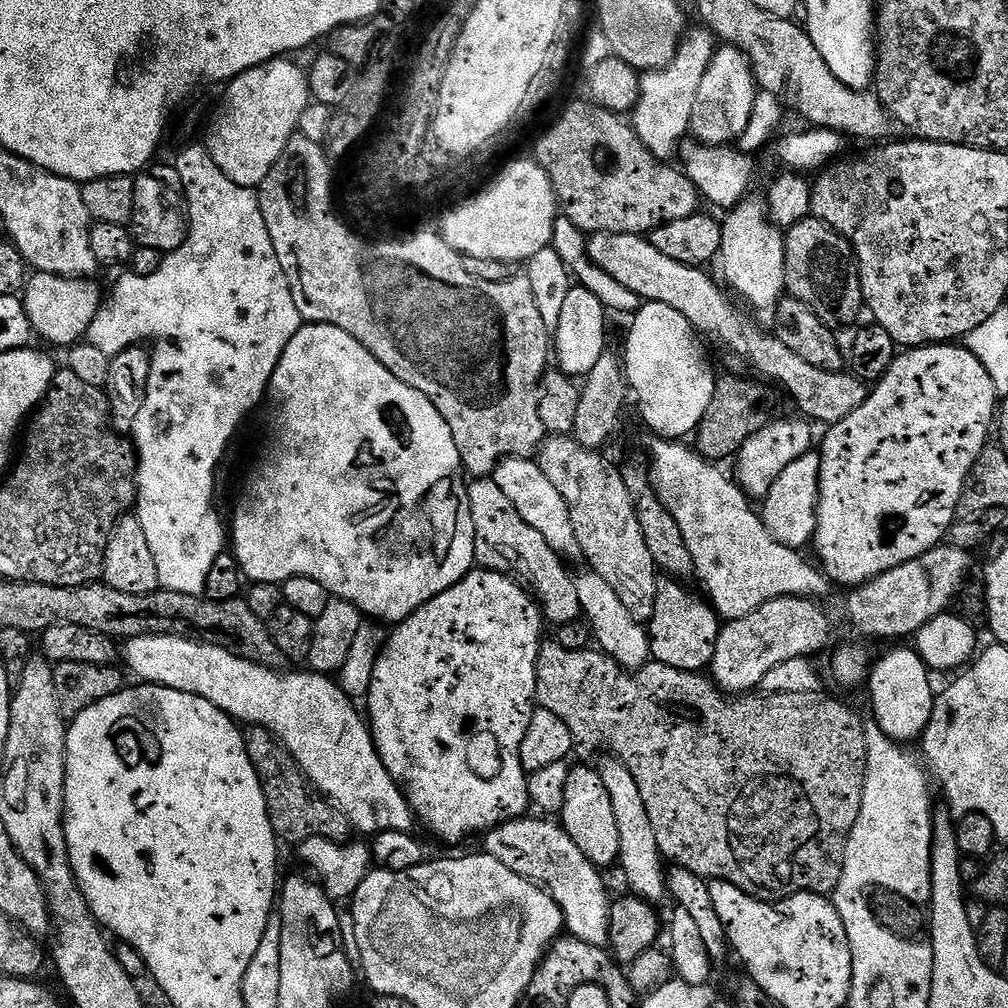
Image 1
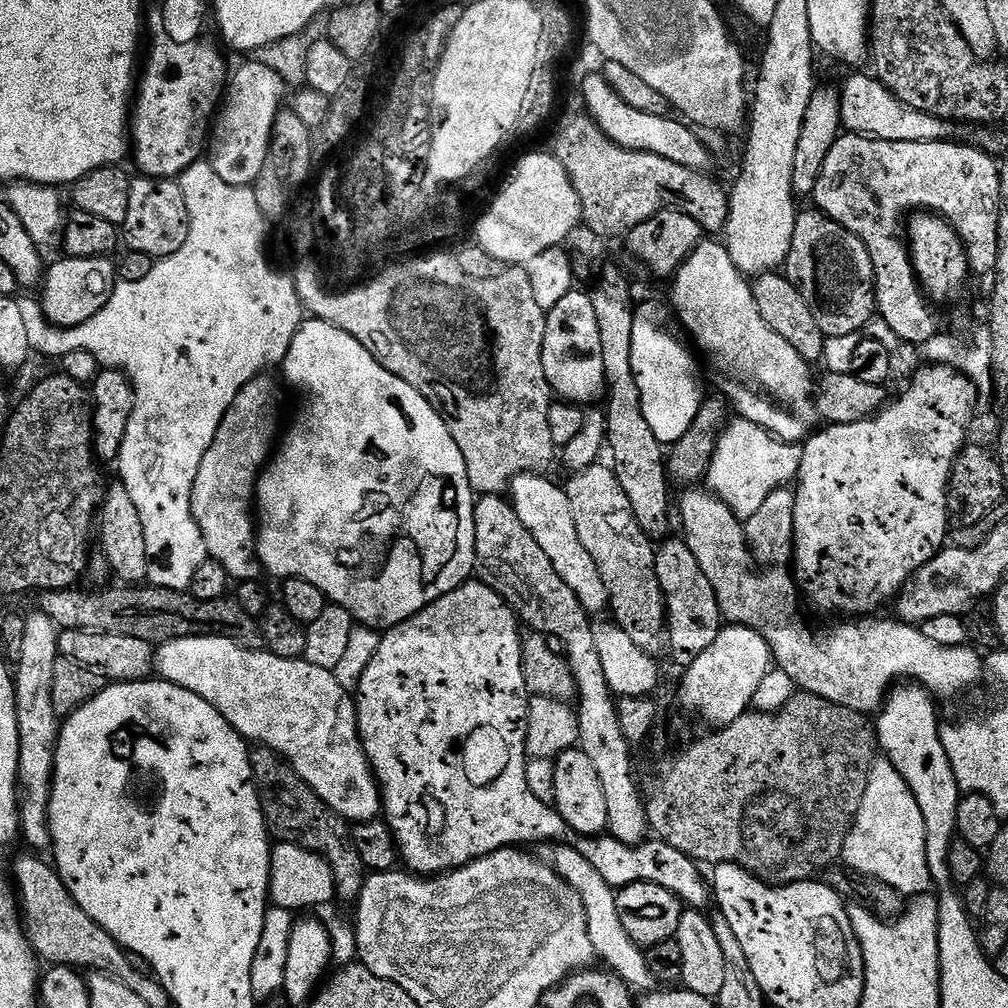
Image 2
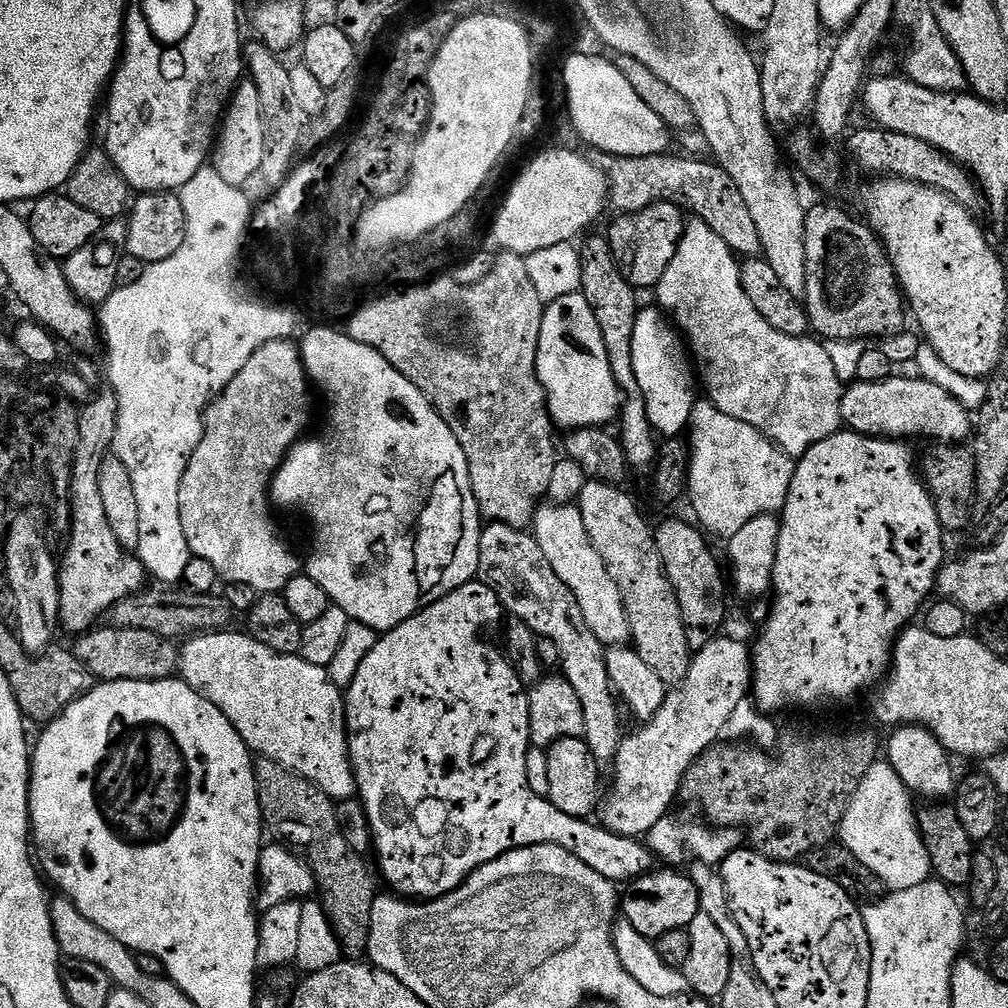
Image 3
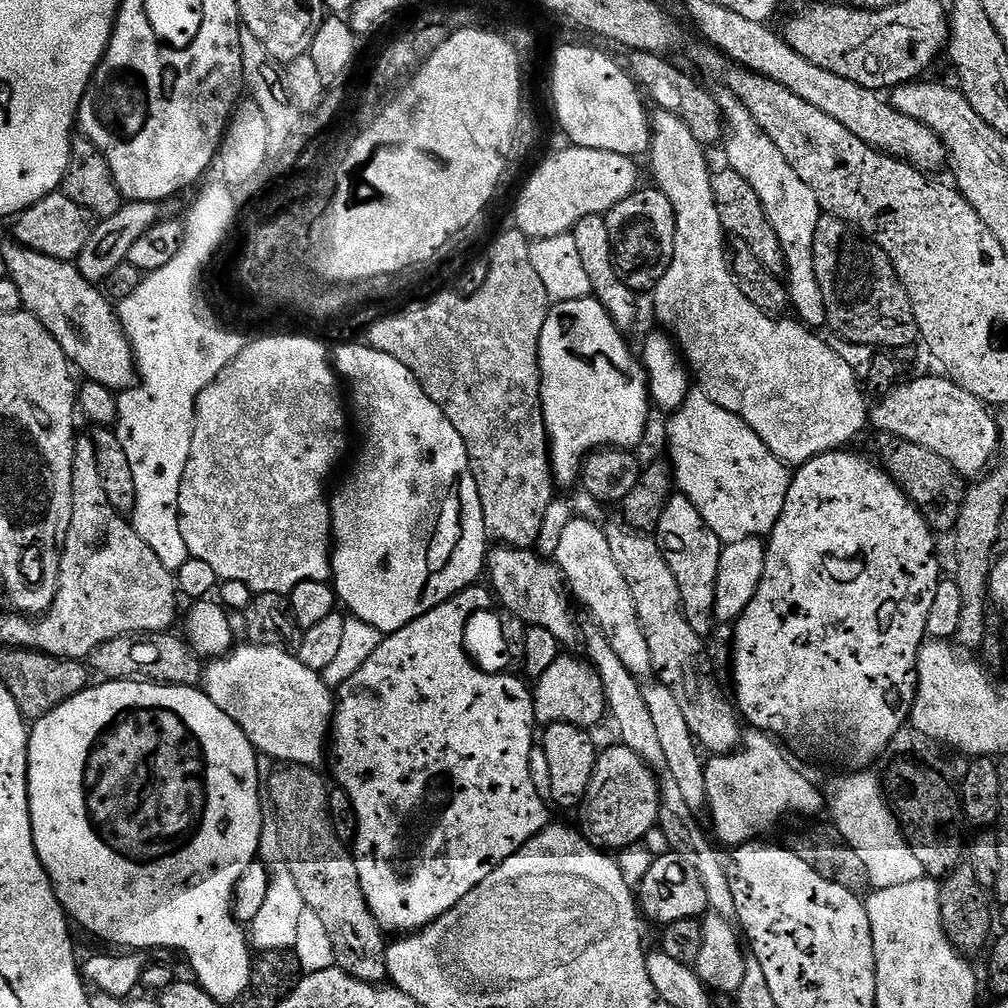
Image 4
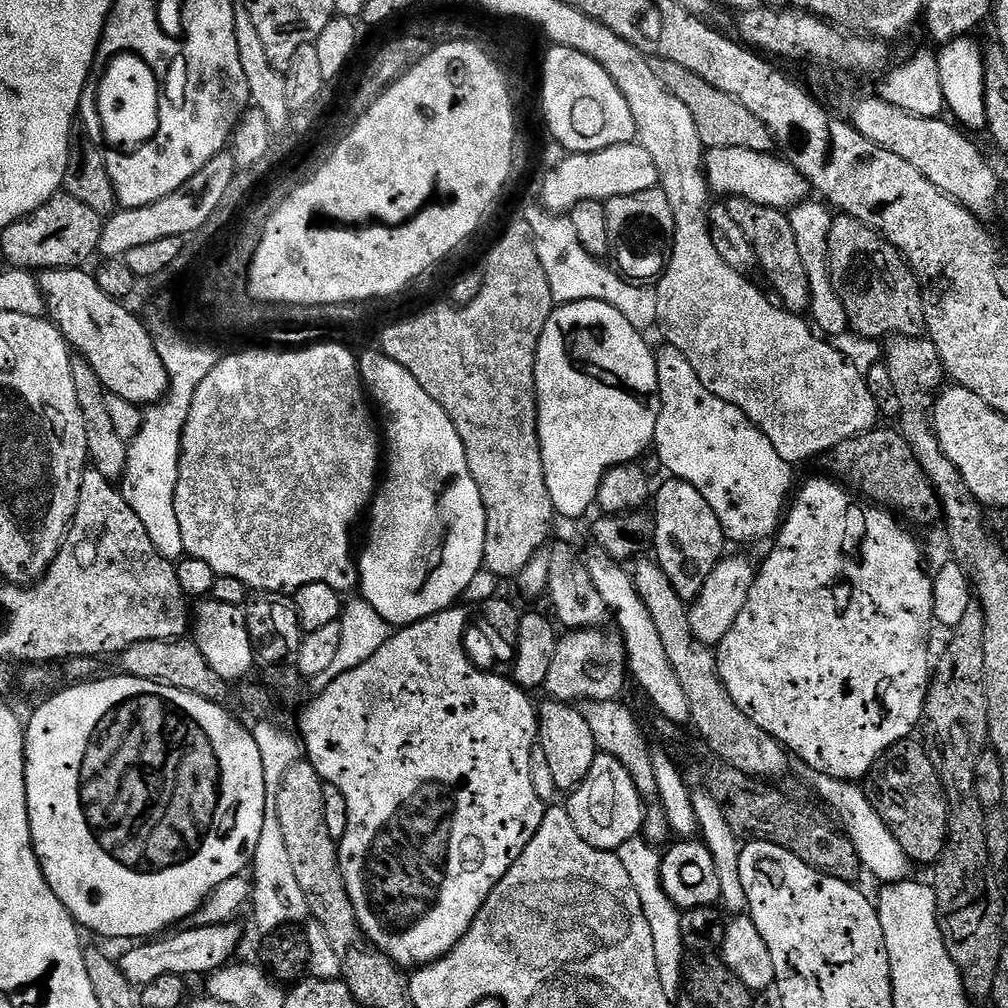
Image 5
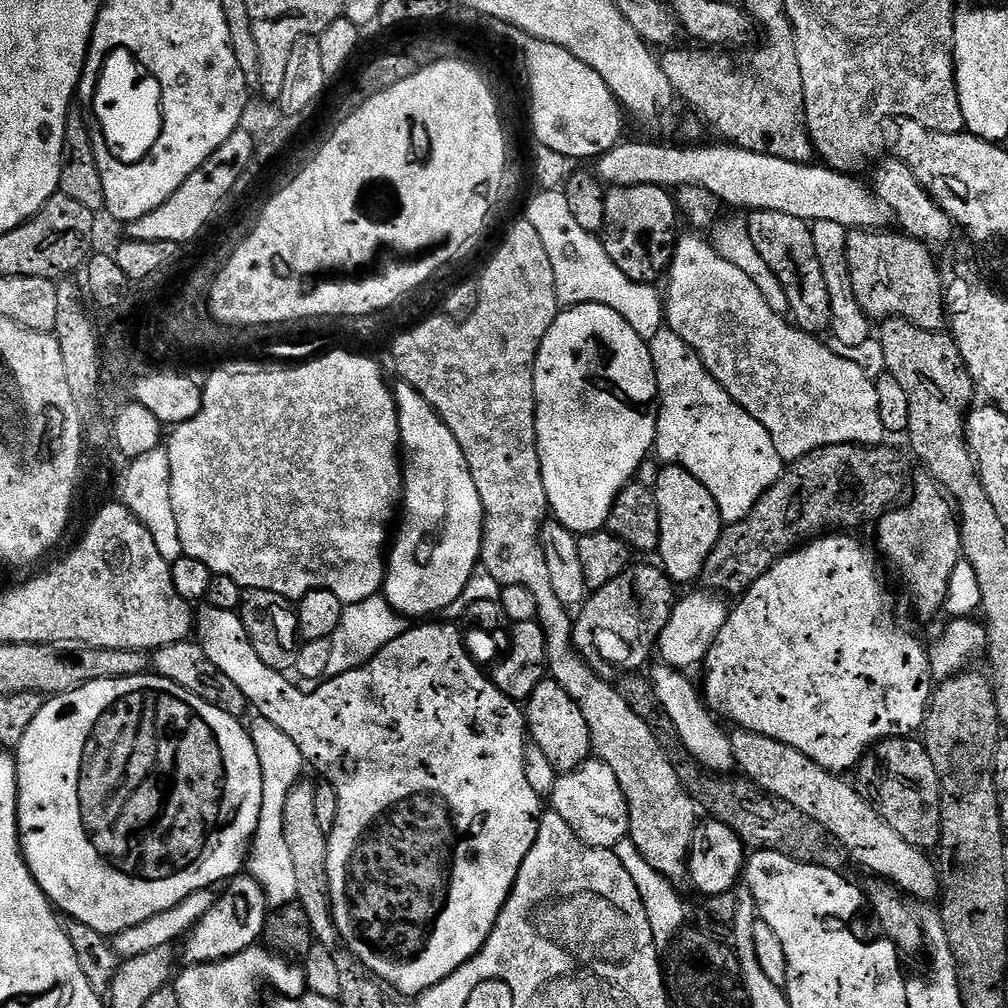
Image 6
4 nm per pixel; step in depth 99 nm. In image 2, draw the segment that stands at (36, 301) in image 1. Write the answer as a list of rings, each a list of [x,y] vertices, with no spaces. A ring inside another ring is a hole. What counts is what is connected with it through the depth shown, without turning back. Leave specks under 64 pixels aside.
[[[68,256],[63,259],[57,264],[49,263],[46,268],[46,275],[42,281],[44,317],[58,328],[73,328],[82,326],[82,322],[90,322],[90,318],[94,318],[94,314],[101,312],[106,302],[110,302],[110,293],[118,283],[118,268],[113,261],[111,264],[108,256]]]

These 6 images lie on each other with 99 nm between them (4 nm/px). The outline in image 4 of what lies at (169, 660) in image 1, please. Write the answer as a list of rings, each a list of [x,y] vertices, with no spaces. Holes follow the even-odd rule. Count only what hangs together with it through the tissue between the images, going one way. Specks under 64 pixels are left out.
[[[247,642],[241,643],[242,646],[233,647],[232,651],[213,659],[211,663],[204,669],[202,677],[202,691],[208,695],[210,702],[214,702],[214,706],[218,706],[218,710],[222,710],[225,714],[237,724],[238,727],[246,734],[246,738],[251,742],[253,748],[261,757],[273,756],[274,759],[280,760],[284,764],[301,764],[307,768],[319,769],[320,763],[326,760],[326,745],[330,740],[330,717],[334,712],[334,692],[333,689],[326,687],[324,677],[321,673],[310,670],[306,666],[302,666],[299,655],[288,653],[284,648],[263,648],[257,644]]]

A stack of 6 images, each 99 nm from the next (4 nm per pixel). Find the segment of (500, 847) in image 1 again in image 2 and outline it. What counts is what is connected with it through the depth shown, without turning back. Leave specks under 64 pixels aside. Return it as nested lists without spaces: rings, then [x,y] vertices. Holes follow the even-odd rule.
[[[564,842],[557,843],[553,847],[556,849],[546,856],[546,860],[570,887],[580,893],[586,910],[586,926],[590,934],[590,942],[594,942],[597,957],[601,961],[604,959],[608,963],[605,965],[617,976],[621,976],[628,987],[637,993],[647,994],[653,991],[657,987],[657,983],[650,974],[650,966],[646,966],[645,949],[632,941],[622,926],[622,918],[618,918],[616,892],[608,885],[606,878],[602,878],[602,874],[598,874],[598,870],[594,870],[594,866],[590,866],[590,862],[586,862],[586,858],[582,858],[582,854],[578,854],[575,846],[568,845],[567,848],[566,845],[567,843]]]

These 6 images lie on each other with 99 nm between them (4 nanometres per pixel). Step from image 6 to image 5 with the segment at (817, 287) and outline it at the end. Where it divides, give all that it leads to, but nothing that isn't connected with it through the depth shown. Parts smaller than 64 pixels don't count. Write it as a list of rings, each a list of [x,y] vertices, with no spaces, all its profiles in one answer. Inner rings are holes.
[[[737,196],[727,201],[728,209],[734,222],[746,230],[746,238],[750,238],[750,246],[754,246],[756,263],[759,271],[764,271],[766,279],[772,283],[774,291],[780,295],[779,303],[788,312],[804,314],[812,303],[810,280],[806,274],[806,266],[802,266],[802,256],[798,254],[798,242],[794,228],[788,221],[789,213],[778,208],[767,208]]]

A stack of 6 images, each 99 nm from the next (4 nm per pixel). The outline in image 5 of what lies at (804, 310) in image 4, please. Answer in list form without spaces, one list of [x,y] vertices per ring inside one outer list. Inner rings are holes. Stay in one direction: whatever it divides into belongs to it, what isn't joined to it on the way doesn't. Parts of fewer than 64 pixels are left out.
[[[809,198],[791,209],[788,217],[790,226],[794,228],[798,242],[798,254],[802,256],[802,266],[806,266],[806,274],[810,280],[810,290],[812,291],[810,320],[828,338],[840,336],[843,332],[849,331],[846,308],[842,306],[842,302],[834,290],[828,269],[828,235],[830,234],[833,215],[833,209],[827,203],[816,198]]]

